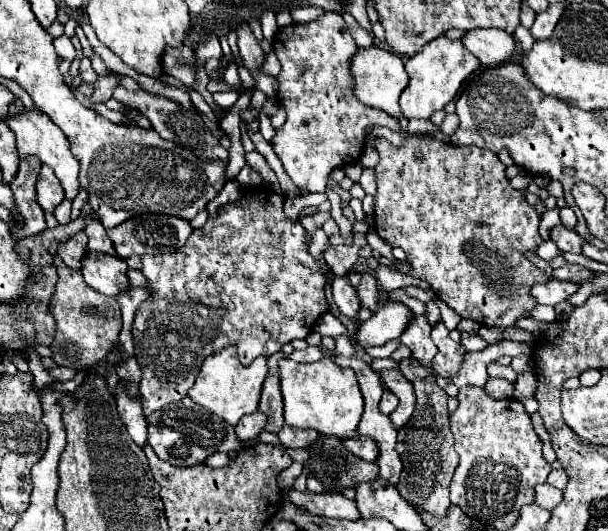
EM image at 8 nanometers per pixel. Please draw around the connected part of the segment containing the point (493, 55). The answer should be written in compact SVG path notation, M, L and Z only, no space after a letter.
M475 28L463 34L461 38L463 46L479 58L485 66L499 66L501 62L507 62L515 50L515 40L511 34L497 30L497 28Z

